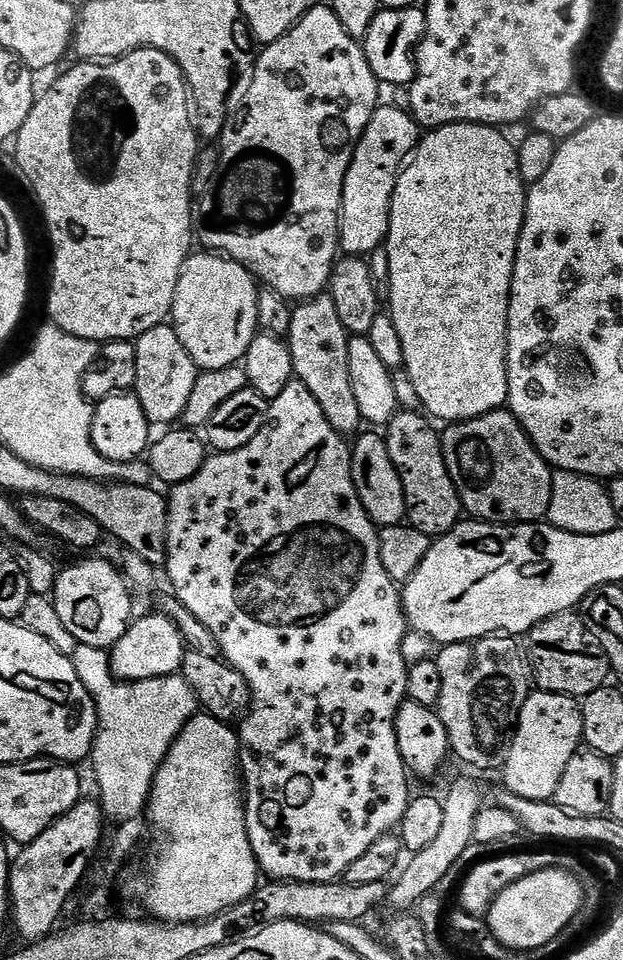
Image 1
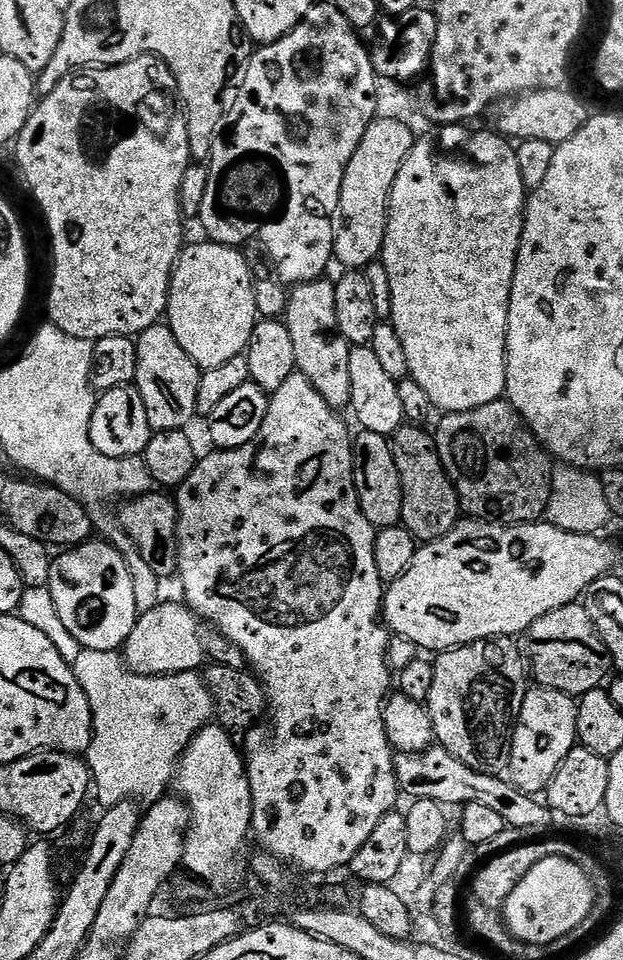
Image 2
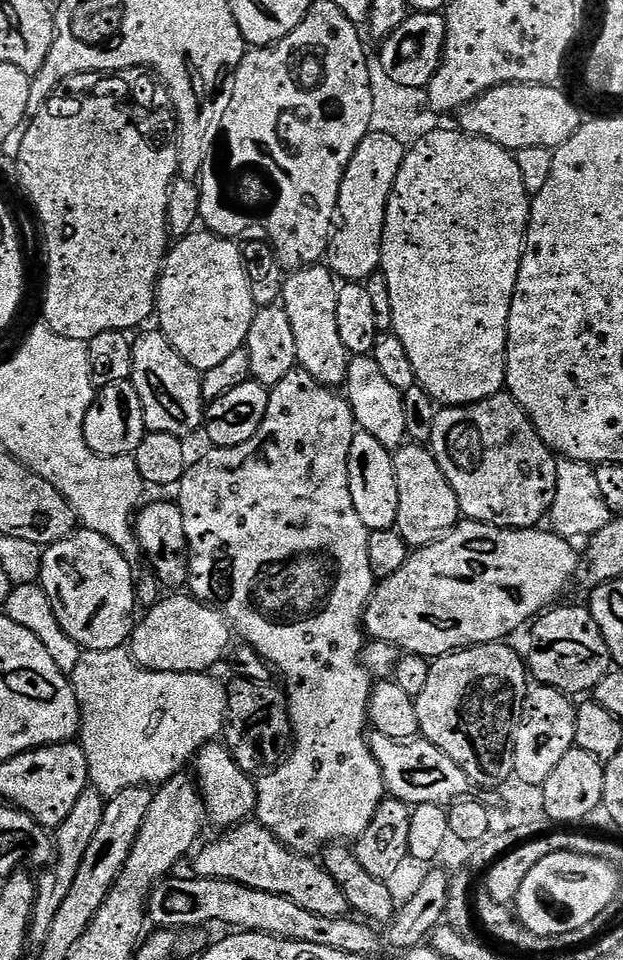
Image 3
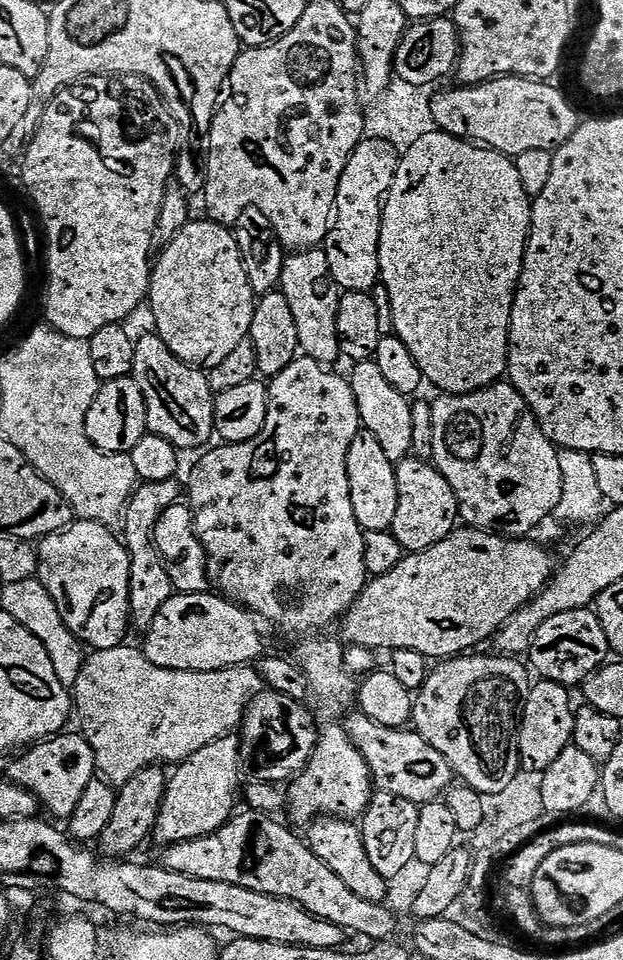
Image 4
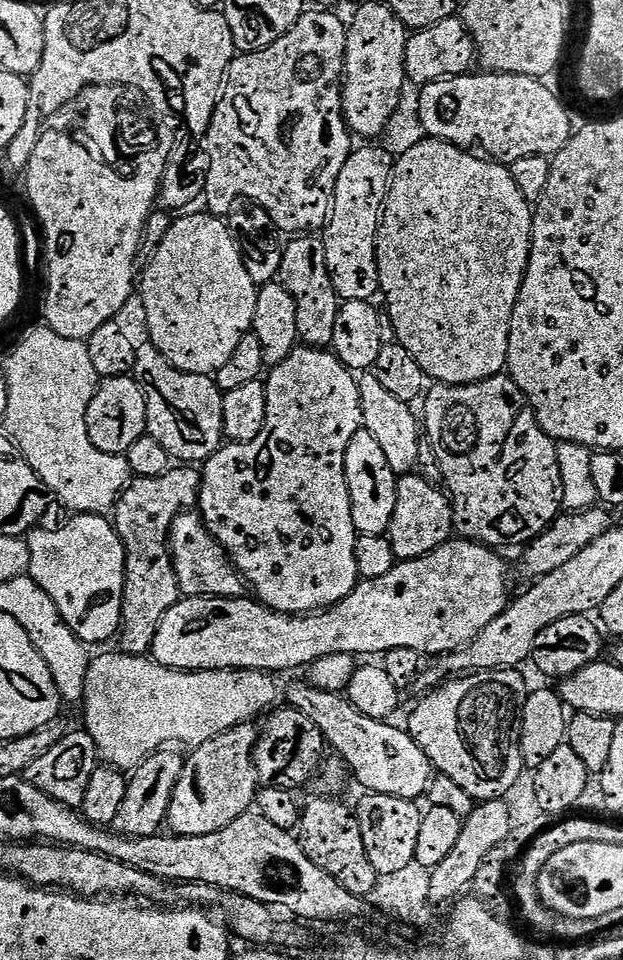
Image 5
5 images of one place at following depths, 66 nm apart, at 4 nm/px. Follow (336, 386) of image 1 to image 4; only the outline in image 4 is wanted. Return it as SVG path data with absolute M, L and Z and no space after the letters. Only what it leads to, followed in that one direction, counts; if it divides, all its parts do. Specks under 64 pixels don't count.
M323 247L296 250L285 259L282 266L280 288L286 302L290 302L290 310L294 313L294 322L298 325L298 342L300 352L305 356L314 358L319 364L335 365L336 359L341 359L340 335L338 334L338 306L342 290L334 282L330 274L330 262L326 258Z

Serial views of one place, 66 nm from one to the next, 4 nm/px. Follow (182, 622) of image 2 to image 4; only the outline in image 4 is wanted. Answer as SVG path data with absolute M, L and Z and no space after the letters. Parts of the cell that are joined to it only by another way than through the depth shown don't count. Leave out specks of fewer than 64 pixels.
M206 592L174 594L162 606L142 643L150 662L174 671L222 671L251 665L265 655L264 632L255 612L225 598Z

